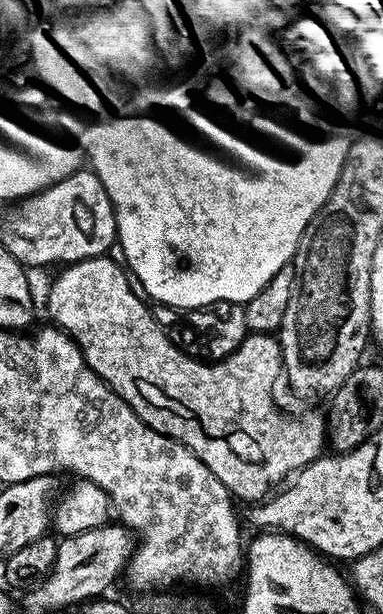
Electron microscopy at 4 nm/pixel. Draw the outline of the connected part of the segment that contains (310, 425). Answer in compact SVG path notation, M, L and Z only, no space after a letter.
M105 255L65 264L48 293L48 313L52 316L51 324L64 330L82 351L88 367L151 429L181 441L191 453L202 459L202 463L206 463L206 467L210 467L210 471L214 471L233 498L240 500L241 497L247 503L265 500L274 487L287 482L296 470L304 469L322 456L326 449L325 414L283 417L272 402L272 388L276 380L281 380L284 368L280 343L273 334L248 333L228 357L211 363L197 360L171 341L165 326L156 321L155 312L144 306L145 298L134 288L125 266L115 265L110 258Z

